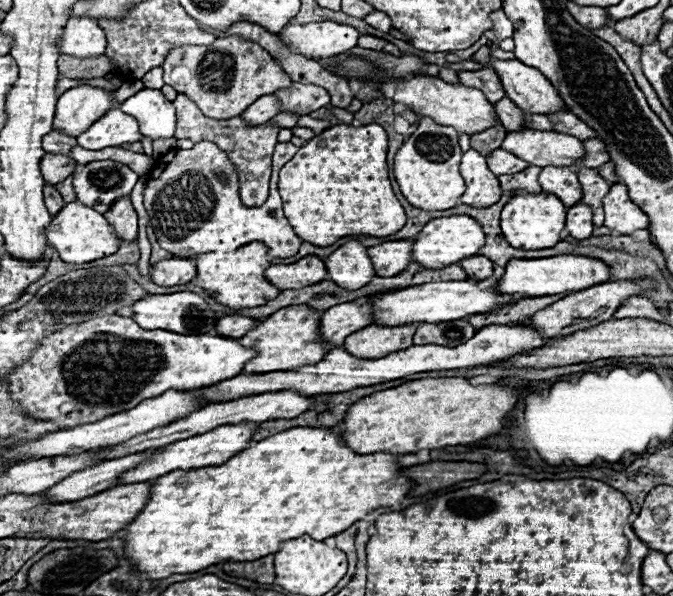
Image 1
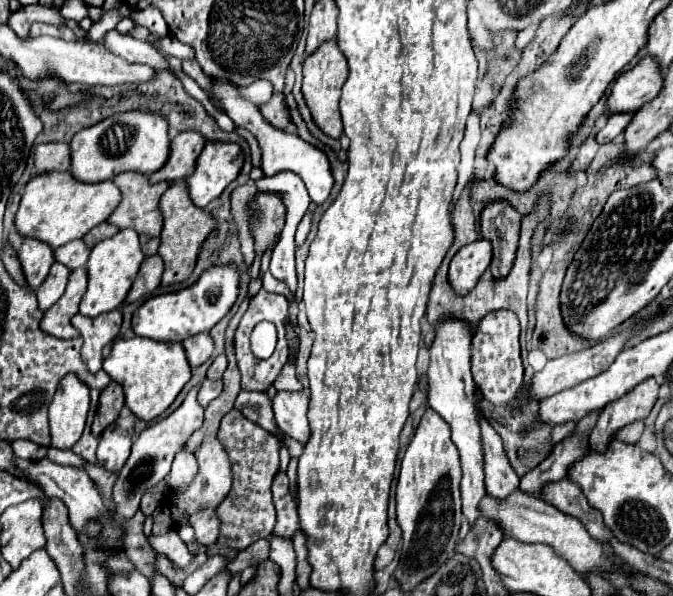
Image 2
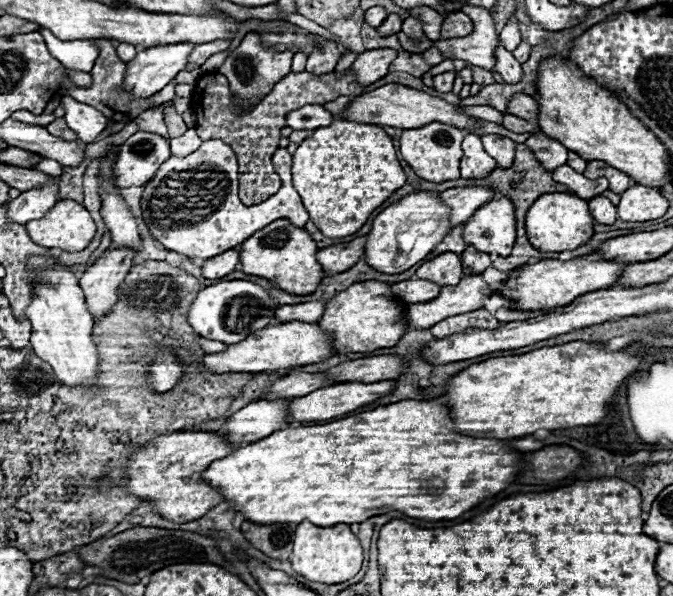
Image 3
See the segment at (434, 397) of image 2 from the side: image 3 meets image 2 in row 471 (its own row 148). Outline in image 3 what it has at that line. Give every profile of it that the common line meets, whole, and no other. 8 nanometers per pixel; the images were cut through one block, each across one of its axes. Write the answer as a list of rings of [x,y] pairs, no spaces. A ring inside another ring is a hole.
[[[466,134],[462,140],[462,150],[464,150],[464,156],[460,160],[462,178],[482,178],[496,168],[496,162],[492,160],[492,156],[484,152],[480,136]]]

